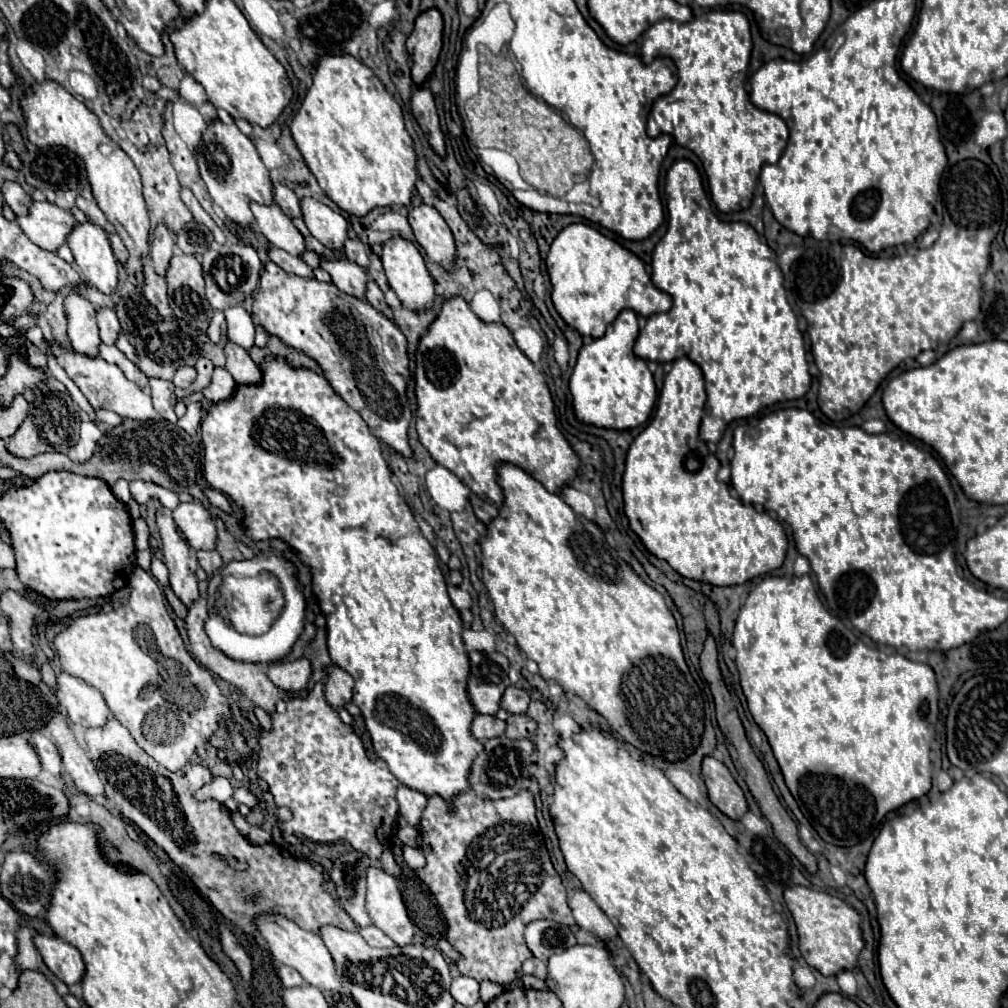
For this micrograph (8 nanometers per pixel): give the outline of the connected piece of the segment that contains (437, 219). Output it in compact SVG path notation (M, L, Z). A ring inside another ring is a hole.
M419 204L409 210L407 218L427 258L443 268L451 268L455 264L455 242L443 216L433 206Z

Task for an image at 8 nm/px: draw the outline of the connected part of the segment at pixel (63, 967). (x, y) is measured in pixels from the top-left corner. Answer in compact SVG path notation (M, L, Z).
M37 934L33 938L33 942L35 942L43 962L47 964L47 968L59 980L63 980L67 986L81 982L85 964L75 946L71 946L69 942L57 938L57 936L45 936L45 934Z

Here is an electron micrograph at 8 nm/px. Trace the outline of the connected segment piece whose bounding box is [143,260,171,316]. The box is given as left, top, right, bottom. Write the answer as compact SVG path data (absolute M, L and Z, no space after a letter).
M143 260L143 296L151 302L151 306L157 308L161 316L169 316L169 304L167 304L167 284L159 274L155 274L151 262Z

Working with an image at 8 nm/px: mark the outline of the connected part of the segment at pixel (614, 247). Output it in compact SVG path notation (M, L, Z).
M569 224L567 228L563 228L551 244L545 266L547 266L547 274L549 274L549 282L551 282L551 300L553 300L555 310L565 320L565 324L571 326L573 330L577 330L583 338L601 338L605 334L607 326L623 310L633 310L635 314L649 318L653 314L667 312L673 302L669 294L659 292L653 286L653 282L645 270L645 264L635 254L631 254L621 244L603 236L599 230L595 230L587 224Z

